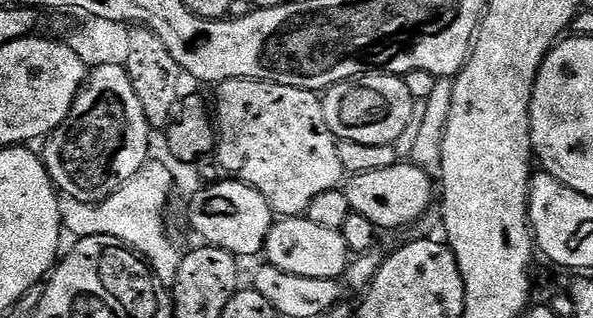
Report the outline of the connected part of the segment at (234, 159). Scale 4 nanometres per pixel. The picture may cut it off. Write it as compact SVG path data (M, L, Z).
M228 80L216 85L215 92L217 92L215 159L217 158L218 162L221 163L221 168L225 171L222 173L226 177L238 180L255 190L259 190L259 194L263 194L263 198L267 198L267 206L271 206L274 217L305 216L308 213L311 202L315 202L315 198L319 198L319 194L327 194L327 190L342 187L347 173L343 162L339 162L338 139L333 135L331 126L327 126L327 118L323 114L323 106L321 105L322 97L318 93L296 88L295 86L279 86L278 84L263 82L262 80Z

